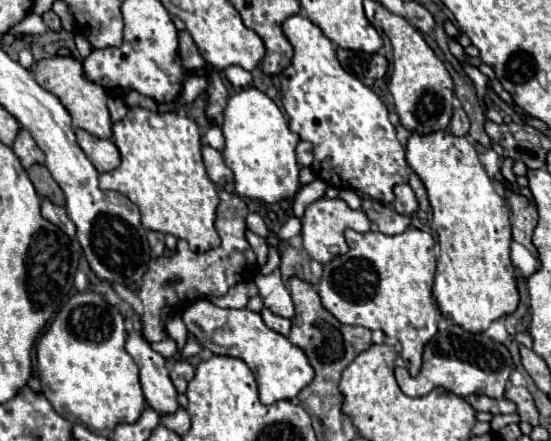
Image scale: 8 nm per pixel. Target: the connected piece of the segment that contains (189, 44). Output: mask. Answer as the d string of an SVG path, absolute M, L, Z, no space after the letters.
M184 29L178 33L178 37L180 37L180 57L182 57L184 67L188 71L196 71L196 69L206 67L206 61L202 59L202 55L200 55L194 39L190 37L190 33Z

